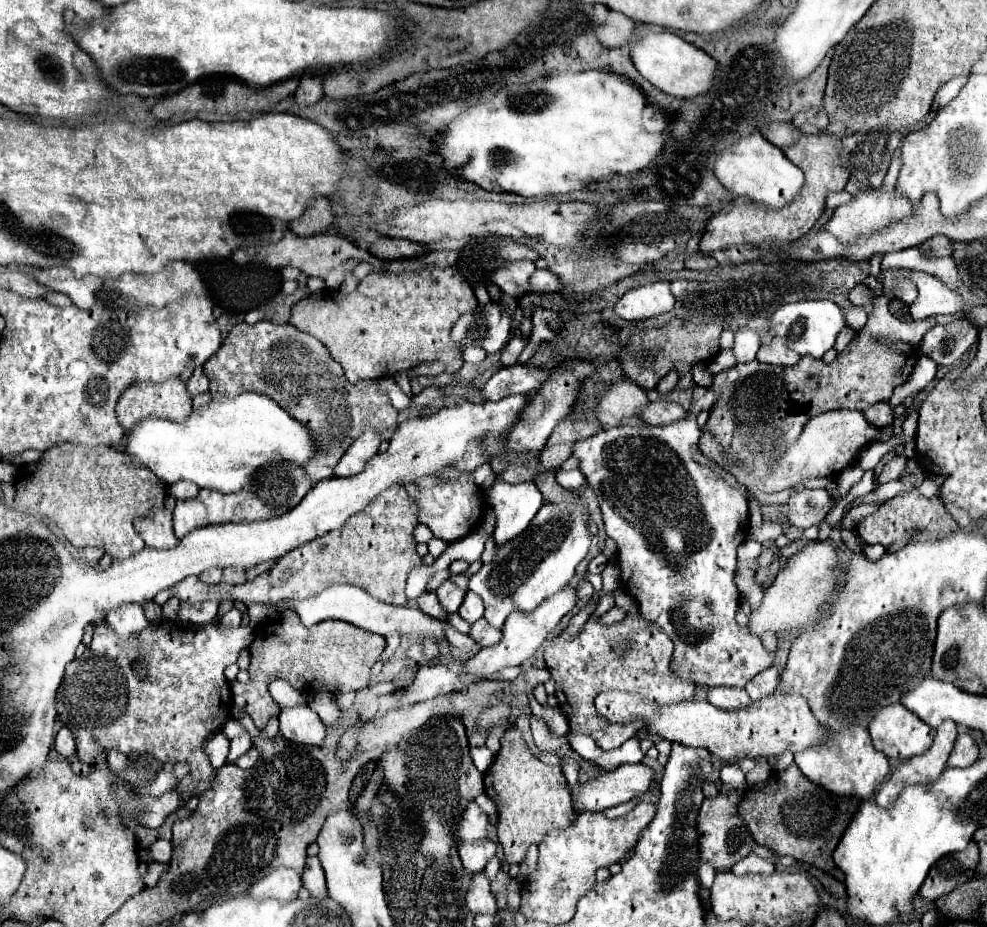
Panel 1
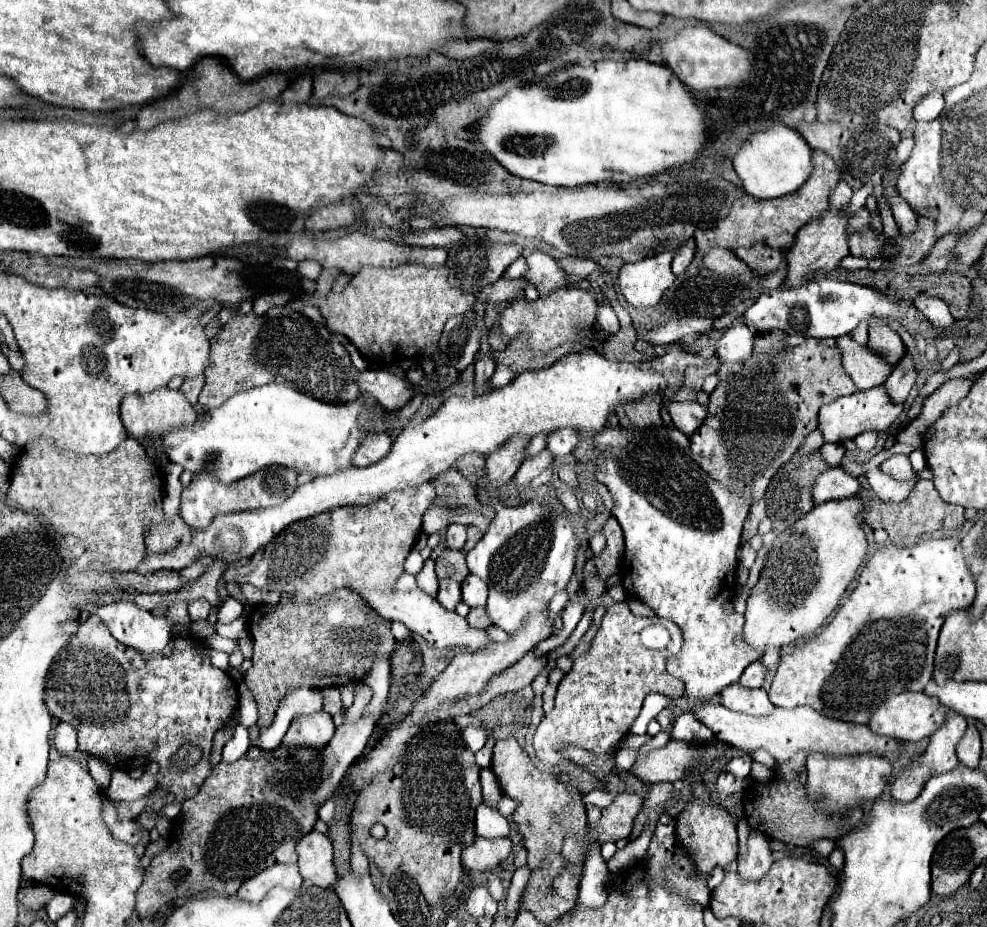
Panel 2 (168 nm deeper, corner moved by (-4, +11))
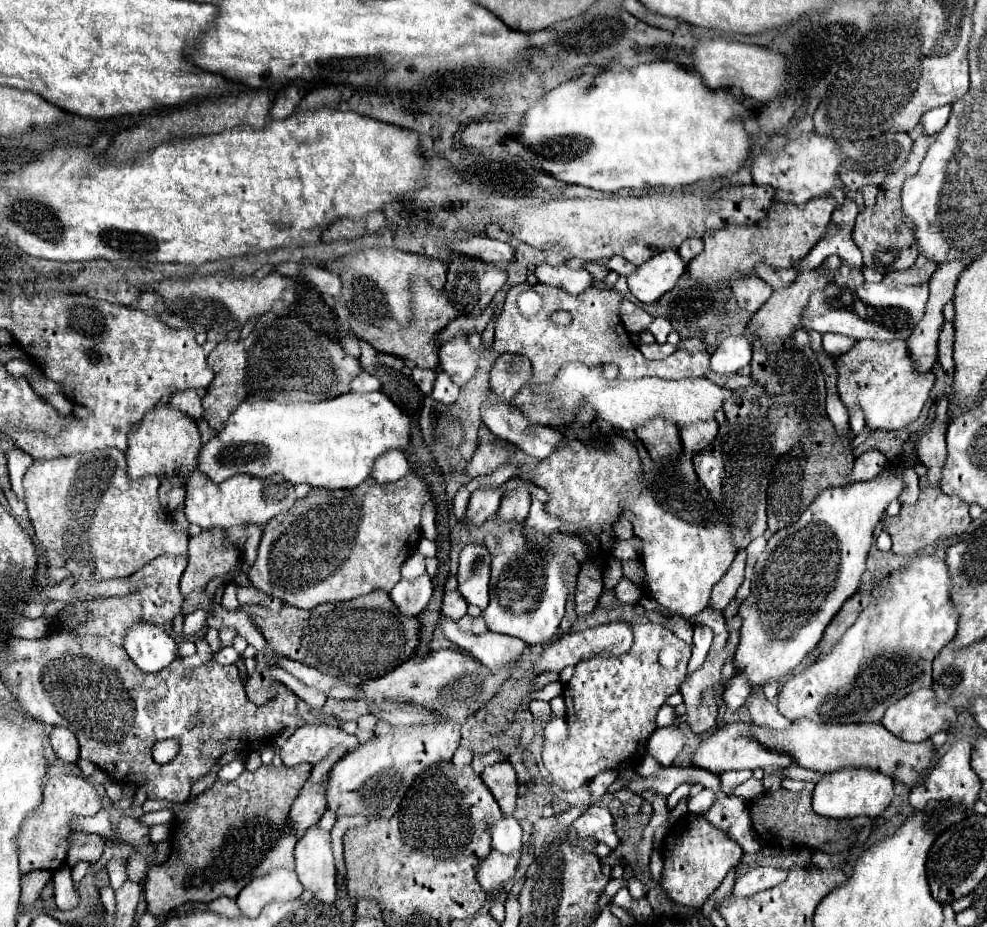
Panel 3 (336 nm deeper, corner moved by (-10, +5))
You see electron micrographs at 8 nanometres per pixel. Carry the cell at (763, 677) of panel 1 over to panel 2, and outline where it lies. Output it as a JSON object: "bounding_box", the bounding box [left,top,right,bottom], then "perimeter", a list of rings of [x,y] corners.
{"bounding_box":[740,661,766,689],"perimeter":[[[756,661],[756,663],[752,663],[752,665],[748,665],[746,667],[746,671],[744,671],[744,675],[740,677],[740,685],[742,687],[750,687],[750,689],[760,689],[760,687],[764,687],[764,681],[766,681],[766,667],[762,665],[762,661]]]}

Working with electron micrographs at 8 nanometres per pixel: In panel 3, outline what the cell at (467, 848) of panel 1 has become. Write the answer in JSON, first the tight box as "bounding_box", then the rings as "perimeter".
{"bounding_box":[478,851,520,893],"perimeter":[[[492,851],[478,867],[478,883],[486,893],[502,889],[516,873],[520,861],[520,853],[502,855],[500,851]]]}

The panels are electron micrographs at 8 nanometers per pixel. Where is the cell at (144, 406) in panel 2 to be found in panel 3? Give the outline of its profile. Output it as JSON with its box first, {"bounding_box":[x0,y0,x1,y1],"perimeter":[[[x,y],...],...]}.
{"bounding_box":[126,405,200,483],"perimeter":[[[158,405],[144,415],[138,429],[130,431],[130,441],[126,449],[128,477],[138,479],[148,475],[154,477],[164,475],[168,479],[176,479],[184,483],[196,469],[198,451],[200,451],[200,433],[194,419],[168,405]]]}

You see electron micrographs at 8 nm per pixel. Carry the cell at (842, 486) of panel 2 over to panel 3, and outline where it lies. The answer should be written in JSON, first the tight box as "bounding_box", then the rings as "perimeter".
{"bounding_box":[846,449,886,485],"perimeter":[[[870,449],[870,451],[864,451],[856,463],[854,463],[854,471],[850,475],[850,479],[846,481],[846,485],[854,483],[854,481],[870,481],[874,479],[886,465],[886,457],[882,451],[878,449]]]}

